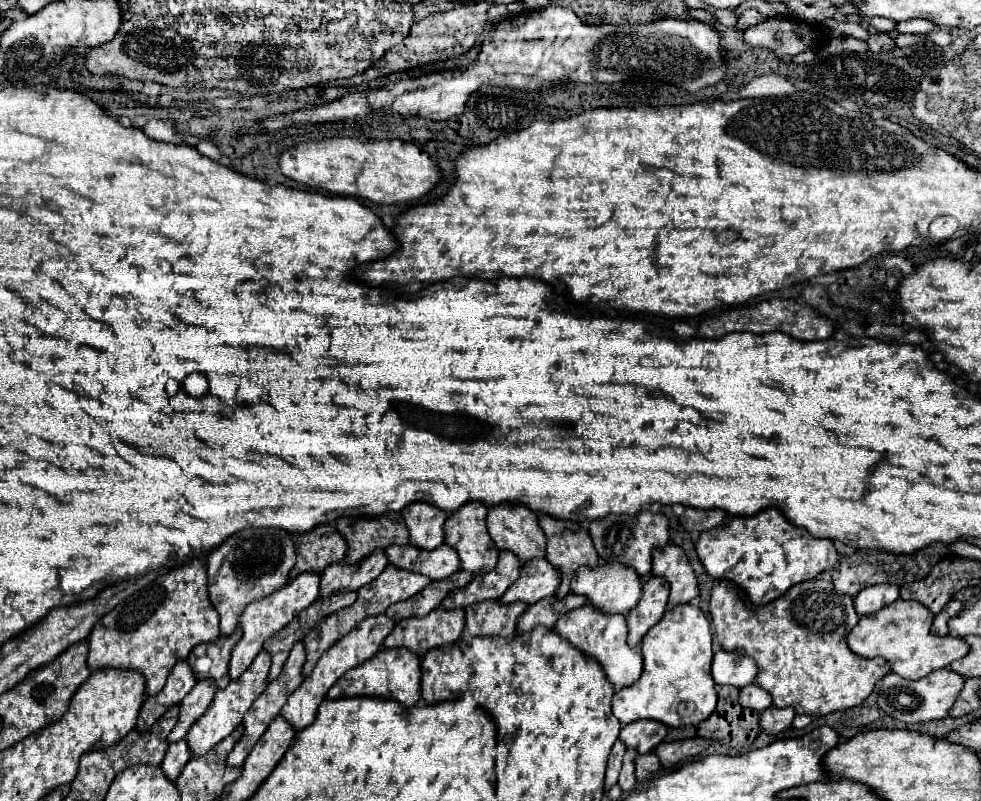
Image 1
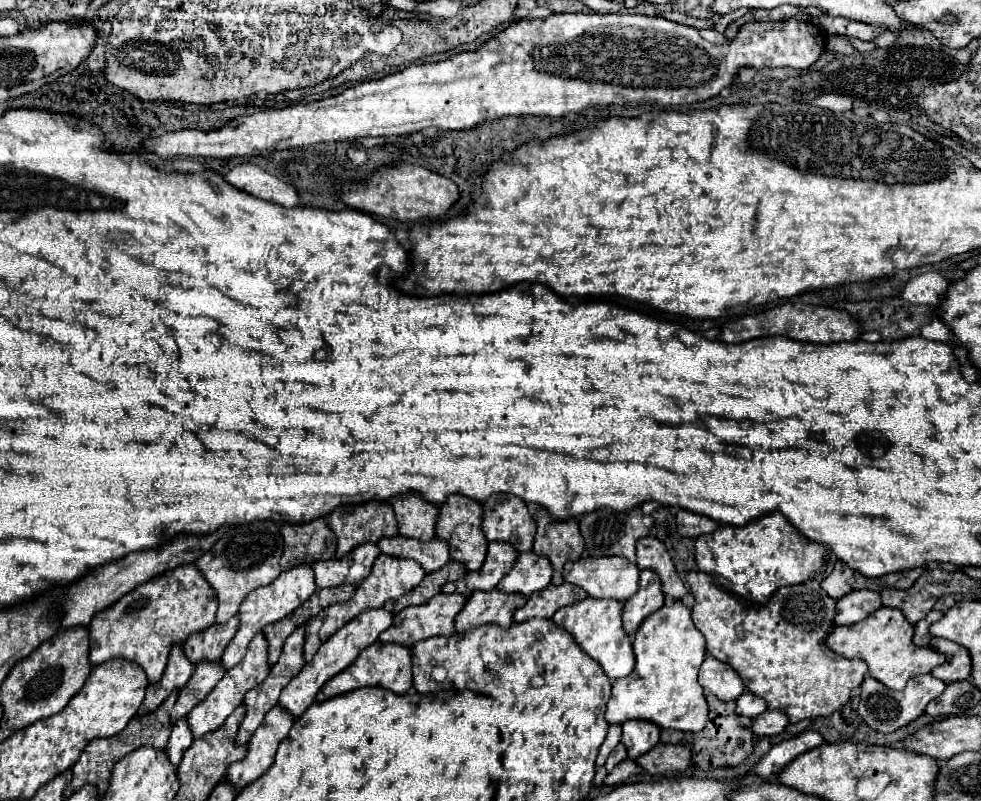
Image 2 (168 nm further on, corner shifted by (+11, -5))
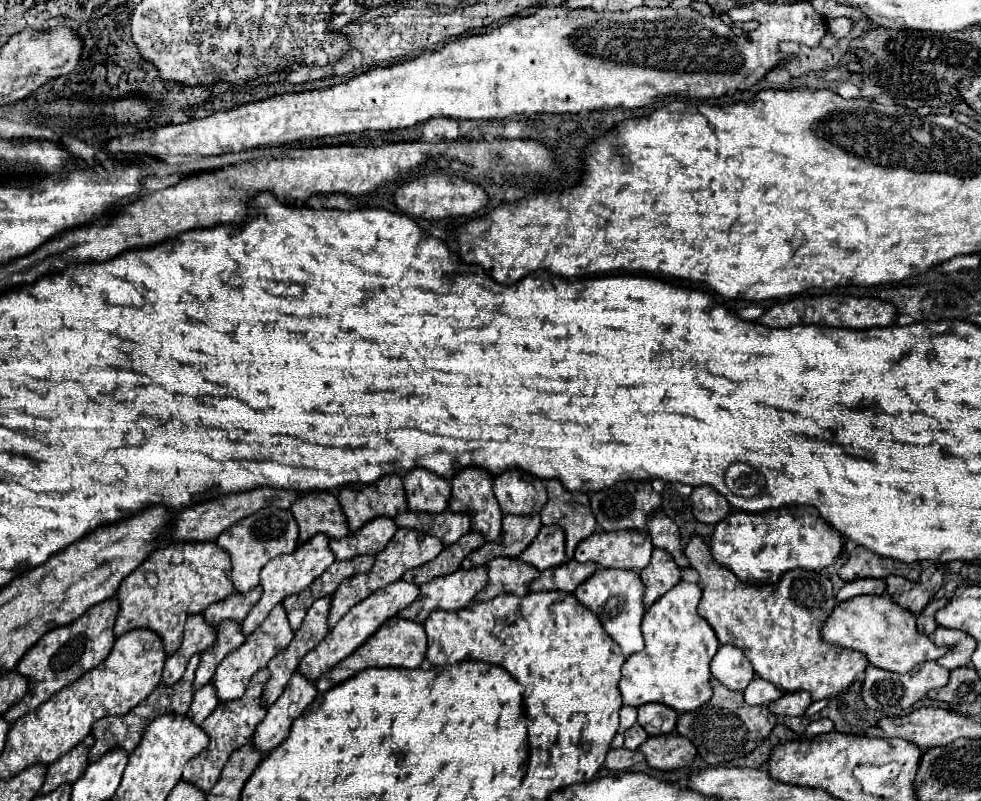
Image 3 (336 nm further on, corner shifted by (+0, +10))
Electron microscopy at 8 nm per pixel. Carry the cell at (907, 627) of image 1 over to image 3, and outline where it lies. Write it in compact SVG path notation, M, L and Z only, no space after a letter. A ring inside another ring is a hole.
M855 596L839 602L821 628L821 638L827 644L857 650L865 654L867 662L875 668L905 674L917 664L941 658L947 648L935 646L931 638L919 634L915 628L915 616L905 608L891 602L887 596Z

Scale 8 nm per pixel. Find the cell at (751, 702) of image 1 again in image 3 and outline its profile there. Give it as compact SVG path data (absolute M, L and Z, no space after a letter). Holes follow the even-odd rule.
M753 678L751 684L745 688L745 702L751 706L761 706L761 704L769 704L773 700L777 700L779 696L783 696L783 692L779 688L775 688L771 682L763 680L763 678Z

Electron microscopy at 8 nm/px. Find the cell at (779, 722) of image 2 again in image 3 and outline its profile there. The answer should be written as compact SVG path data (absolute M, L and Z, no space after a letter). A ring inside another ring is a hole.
M785 692L779 700L769 704L769 710L777 716L779 714L781 716L803 716L809 704L811 704L809 692Z

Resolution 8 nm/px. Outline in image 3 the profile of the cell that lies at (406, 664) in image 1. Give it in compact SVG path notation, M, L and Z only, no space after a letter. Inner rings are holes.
M391 618L387 620L363 646L359 646L359 650L355 650L351 656L347 656L345 660L341 660L339 664L335 664L335 668L327 670L317 682L317 690L319 692L327 692L329 688L337 686L339 682L355 676L357 672L371 668L371 666L395 666L395 668L419 668L421 662L425 660L425 648L427 648L427 638L425 638L425 630L421 624L413 622L413 620L403 620L403 618Z

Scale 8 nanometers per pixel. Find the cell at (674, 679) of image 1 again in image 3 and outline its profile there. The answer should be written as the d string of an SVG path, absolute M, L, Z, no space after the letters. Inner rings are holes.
M679 582L667 596L659 598L643 616L645 648L629 656L623 664L623 676L619 692L623 704L641 706L649 702L661 702L677 712L697 710L711 698L711 672L709 662L719 650L719 640L713 628L697 614L697 602L701 588L691 582Z

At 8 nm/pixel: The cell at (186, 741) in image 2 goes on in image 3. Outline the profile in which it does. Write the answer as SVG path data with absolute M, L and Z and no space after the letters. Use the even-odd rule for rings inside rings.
M209 682L205 684L201 690L195 692L195 698L193 698L193 704L187 712L187 716L195 722L195 724L201 724L219 704L219 698L217 698L217 692L215 692L215 686Z

